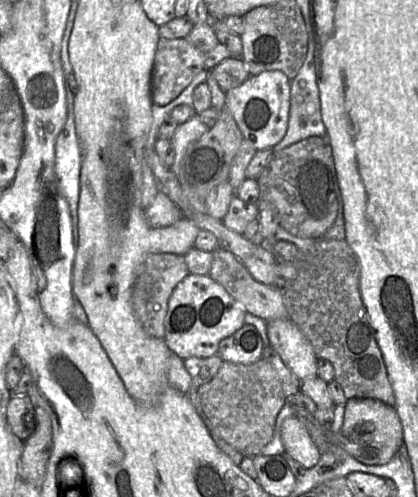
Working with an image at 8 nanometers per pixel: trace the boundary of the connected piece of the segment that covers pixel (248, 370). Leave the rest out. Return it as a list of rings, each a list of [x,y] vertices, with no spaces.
[[[260,358],[250,364],[223,361],[215,376],[195,390],[195,407],[210,433],[217,433],[226,443],[244,457],[260,455],[261,449],[272,439],[277,415],[287,403],[281,380],[265,359]]]

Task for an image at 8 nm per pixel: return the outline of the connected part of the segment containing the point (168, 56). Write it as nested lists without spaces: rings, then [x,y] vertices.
[[[160,38],[156,48],[151,77],[153,104],[165,106],[177,98],[195,76],[205,69],[205,57],[206,53],[196,48],[187,38]]]

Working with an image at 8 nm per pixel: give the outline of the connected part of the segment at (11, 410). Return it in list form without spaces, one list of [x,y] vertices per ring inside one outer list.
[[[28,394],[10,398],[6,409],[6,422],[11,432],[22,441],[33,433],[35,409]]]

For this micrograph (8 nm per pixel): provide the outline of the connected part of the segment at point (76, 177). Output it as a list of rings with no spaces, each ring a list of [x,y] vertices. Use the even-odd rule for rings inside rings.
[[[67,82],[65,83],[65,94],[67,119],[55,143],[55,173],[69,205],[73,243],[77,248],[79,242],[78,204],[82,149],[75,128],[74,93]]]

